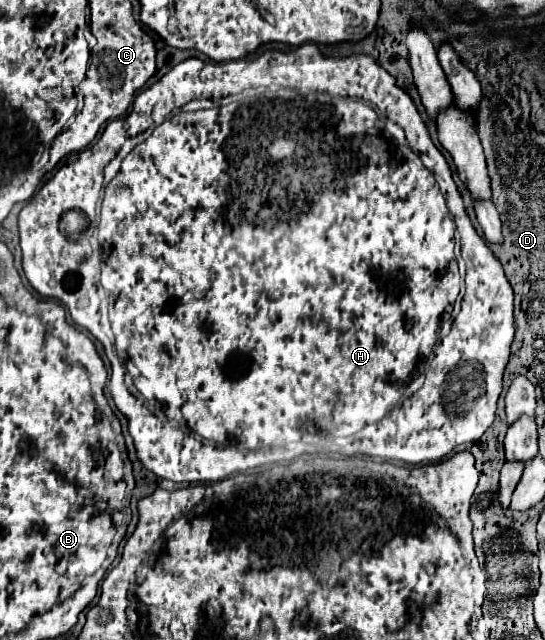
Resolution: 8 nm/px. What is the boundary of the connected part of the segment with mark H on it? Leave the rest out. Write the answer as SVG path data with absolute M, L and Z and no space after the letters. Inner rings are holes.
M303 44L301 48L293 48L289 52L279 52L279 50L265 52L253 60L201 62L199 58L189 58L189 60L173 66L159 82L155 82L150 88L138 94L133 102L133 109L128 115L109 122L97 144L91 144L89 148L71 154L71 158L65 160L65 164L59 168L59 172L49 182L45 182L41 186L41 190L37 190L33 194L33 198L25 204L25 208L19 214L23 272L29 280L29 284L39 294L59 300L67 308L73 322L81 328L87 328L107 351L107 358L111 360L109 390L111 390L111 396L113 396L119 412L125 414L129 420L129 432L135 440L137 456L143 462L143 466L149 468L151 472L155 472L159 478L173 480L173 482L197 482L197 480L199 482L219 482L219 480L231 476L233 472L243 472L247 468L289 460L289 454L275 452L275 456L273 456L273 450L287 448L287 444L291 440L301 442L303 434L305 432L309 434L311 426L327 432L331 438L355 436L355 440L351 440L347 444L347 448L321 446L321 444L307 446L305 444L307 452L315 452L315 450L341 452L347 456L367 454L371 458L405 462L405 464L435 462L435 460L445 458L455 446L477 442L483 436L483 432L493 424L497 400L503 390L503 372L505 372L505 366L509 360L509 348L511 348L513 334L515 334L513 290L505 278L501 264L497 262L497 258L493 256L493 252L489 250L485 240L475 232L475 228L465 212L463 198L451 178L451 170L449 170L443 154L431 142L429 132L427 132L413 100L409 98L409 94L405 90L401 90L395 84L395 78L389 72L385 72L367 54L333 58L333 56L319 54L315 44ZM359 98L381 108L383 114L391 122L399 124L405 130L409 148L415 154L407 152L407 150L405 152L395 150L395 148L389 150L383 140L385 124L375 114L375 110L371 106L367 106L365 102L359 102ZM210 101L218 102L219 106L204 108L208 107ZM153 125L155 128L153 128L151 136L143 144L135 146L135 150L123 160L119 174L105 188L105 200L101 206L101 222L99 222L99 240L103 242L103 252L101 252L102 288L99 286L99 270L97 270L97 266L93 266L93 260L91 260L91 244L89 244L87 232L83 232L83 230L79 230L75 234L63 232L61 220L67 212L79 210L85 214L87 222L93 224L91 221L95 220L99 202L102 200L103 171L120 150L121 130L126 130L130 136L136 136ZM449 212L455 218L455 222L451 220ZM455 226L461 234L461 258L467 264L465 296L461 302L461 312L453 320L449 334L441 340L433 360L429 362L429 358L433 354L433 344L437 344L437 340L439 340L439 330L449 320L451 310L453 310L453 302L455 302L459 288L461 288L457 260L453 254ZM145 258L151 258L151 286L145 286ZM163 344L175 344L175 350L167 350L167 346L163 350ZM121 365L131 372L134 380L133 385L125 384ZM423 372L425 372L423 386L411 398L405 398L403 402L399 402L399 398L403 398L403 394L405 394L405 388L411 382L415 382ZM447 392L461 394L459 400L463 400L463 392L465 392L465 406L461 406L461 402L457 406L457 400L453 396L447 396Z

